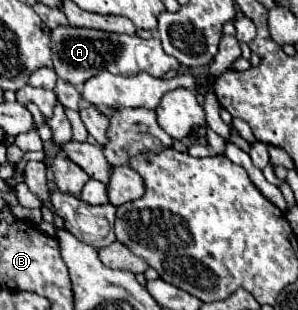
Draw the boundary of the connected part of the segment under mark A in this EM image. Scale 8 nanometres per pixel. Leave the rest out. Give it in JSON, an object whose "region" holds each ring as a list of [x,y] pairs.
{"region":[[[56,27],[50,31],[52,39],[52,63],[54,71],[66,83],[78,87],[90,77],[100,71],[110,71],[122,77],[134,77],[142,71],[148,71],[154,77],[162,77],[170,69],[178,69],[178,61],[162,51],[160,41],[154,39],[140,39],[136,35],[126,33],[106,33],[86,27]]]}

